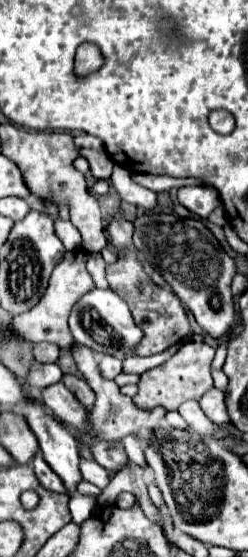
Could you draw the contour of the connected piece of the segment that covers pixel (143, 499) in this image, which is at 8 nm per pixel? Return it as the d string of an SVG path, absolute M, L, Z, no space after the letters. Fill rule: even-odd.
M127 461L127 465L115 475L115 479L111 479L111 483L101 491L101 495L97 497L97 503L99 505L103 505L103 503L111 505L111 503L115 503L115 499L121 491L133 493L139 499L139 503L143 505L143 511L151 519L157 519L157 509L147 495L147 485L143 479L143 467L135 465L133 461Z

